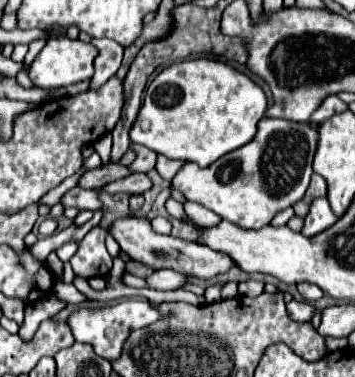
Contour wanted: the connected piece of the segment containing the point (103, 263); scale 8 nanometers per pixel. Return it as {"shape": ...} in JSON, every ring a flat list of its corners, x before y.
{"shape":[[95,225,79,243,77,253,71,257,71,267,77,275,89,279,89,277,103,277,111,271,113,259,107,253,105,241,101,237,101,225]]}

